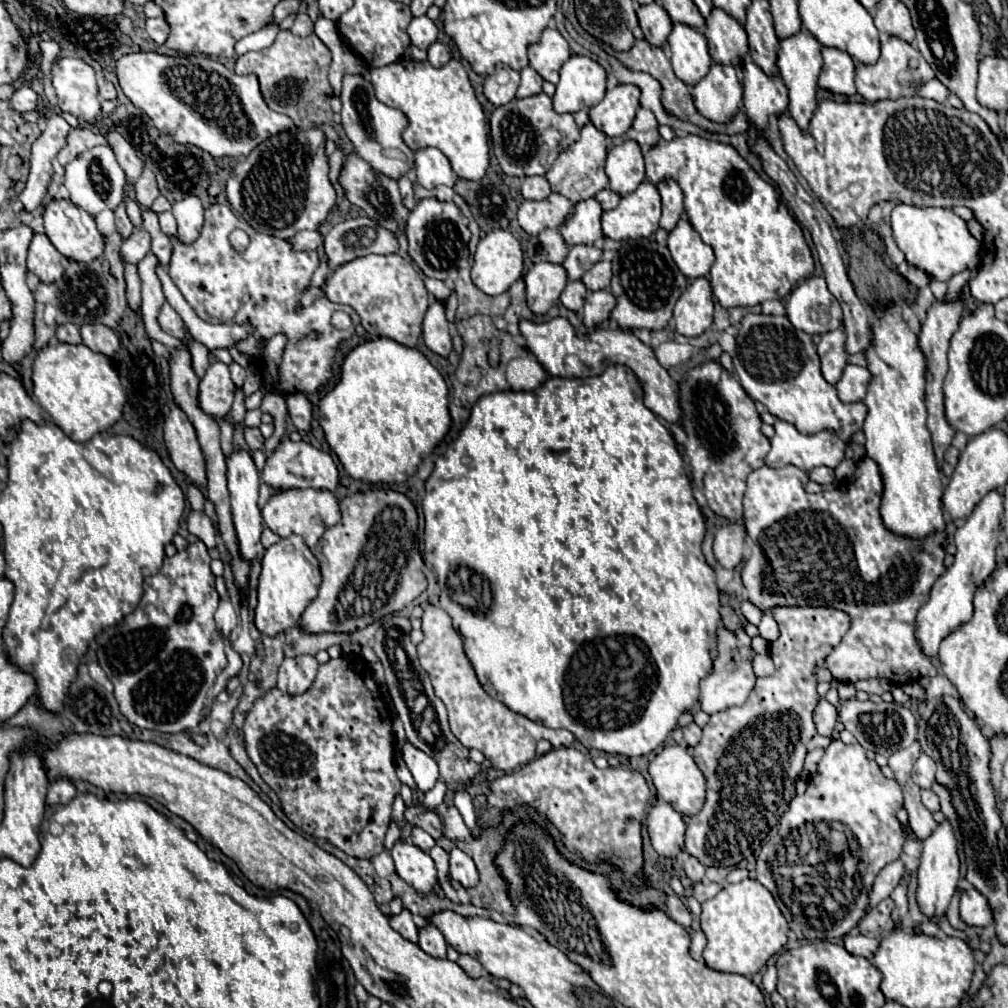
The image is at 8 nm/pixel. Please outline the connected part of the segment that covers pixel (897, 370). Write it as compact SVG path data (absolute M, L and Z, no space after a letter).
M892 304L884 316L876 316L872 340L872 346L864 352L868 358L868 370L872 372L872 382L864 398L868 408L864 436L866 454L878 464L884 482L880 516L892 534L924 540L926 536L944 530L944 512L940 502L944 482L936 466L930 432L926 428L926 360L920 352L918 338L902 320L900 304Z

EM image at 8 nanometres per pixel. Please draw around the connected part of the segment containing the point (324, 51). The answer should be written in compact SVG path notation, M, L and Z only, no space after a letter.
M280 30L272 46L240 56L236 60L236 74L256 74L260 80L262 98L274 112L286 114L292 120L308 120L320 126L332 122L332 88L328 84L330 62L330 50L316 34L300 38L290 30Z

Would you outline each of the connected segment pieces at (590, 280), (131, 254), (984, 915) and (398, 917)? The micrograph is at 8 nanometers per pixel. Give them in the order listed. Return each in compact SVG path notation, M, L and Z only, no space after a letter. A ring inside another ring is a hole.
M602 260L602 262L594 264L594 266L582 276L582 282L584 282L584 286L586 286L590 292L594 292L594 290L604 290L604 288L608 288L610 278L612 278L610 262Z
M134 230L132 232L132 236L122 244L122 248L120 248L120 254L128 260L128 262L132 262L132 264L138 264L148 252L150 252L150 242L152 242L152 238L150 238L150 234L146 232L146 230Z
M972 886L962 892L962 898L960 898L960 918L968 926L978 926L978 928L990 926L994 922L992 920L992 912L988 908L988 902Z
M402 910L400 914L394 914L394 916L388 916L388 922L390 926L400 932L404 938L416 942L416 922L414 922L414 916L410 910Z

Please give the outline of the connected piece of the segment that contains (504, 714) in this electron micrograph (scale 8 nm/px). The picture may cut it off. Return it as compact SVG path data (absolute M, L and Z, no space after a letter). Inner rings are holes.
M438 606L424 608L422 632L424 632L424 640L416 646L418 660L420 660L420 666L424 668L424 672L428 672L428 676L432 680L436 696L448 708L452 734L466 748L480 750L492 762L492 768L512 772L514 768L534 760L536 744L542 738L546 738L554 748L572 746L574 736L568 730L550 730L544 724L532 722L526 716L520 716L520 714L508 710L504 704L490 698L482 690L476 674L474 674L474 668L464 654L462 638L452 628L452 620L442 608L438 608Z

